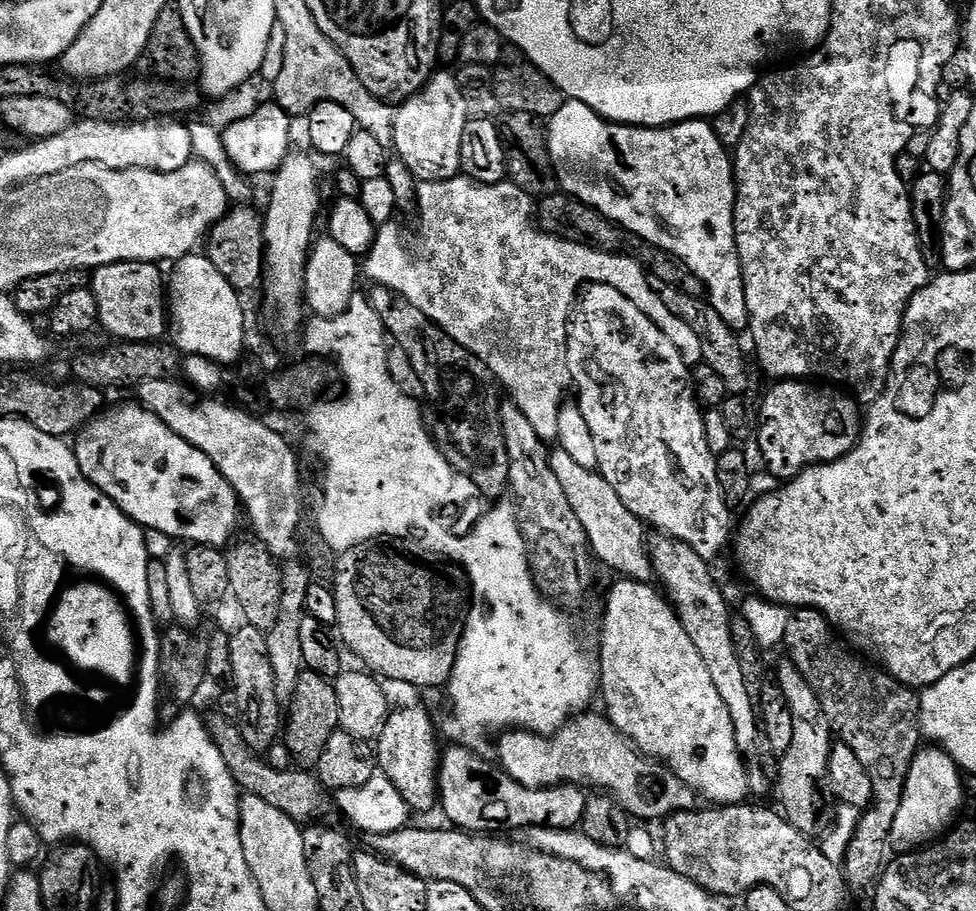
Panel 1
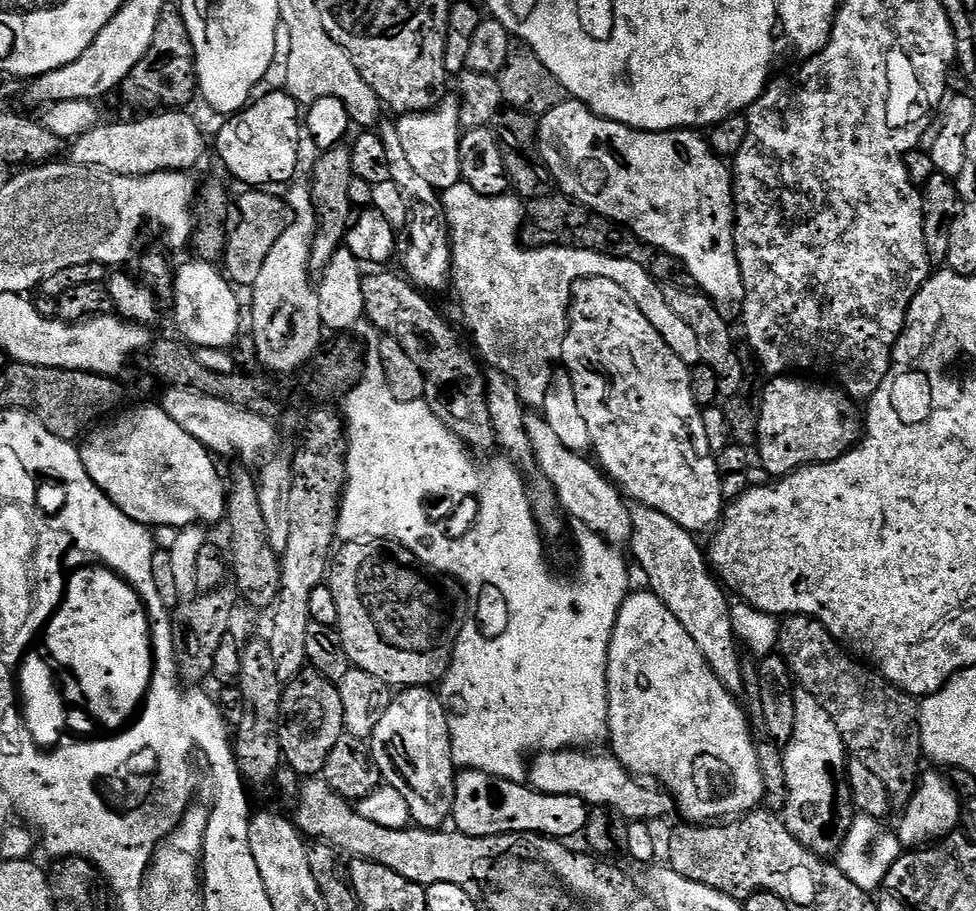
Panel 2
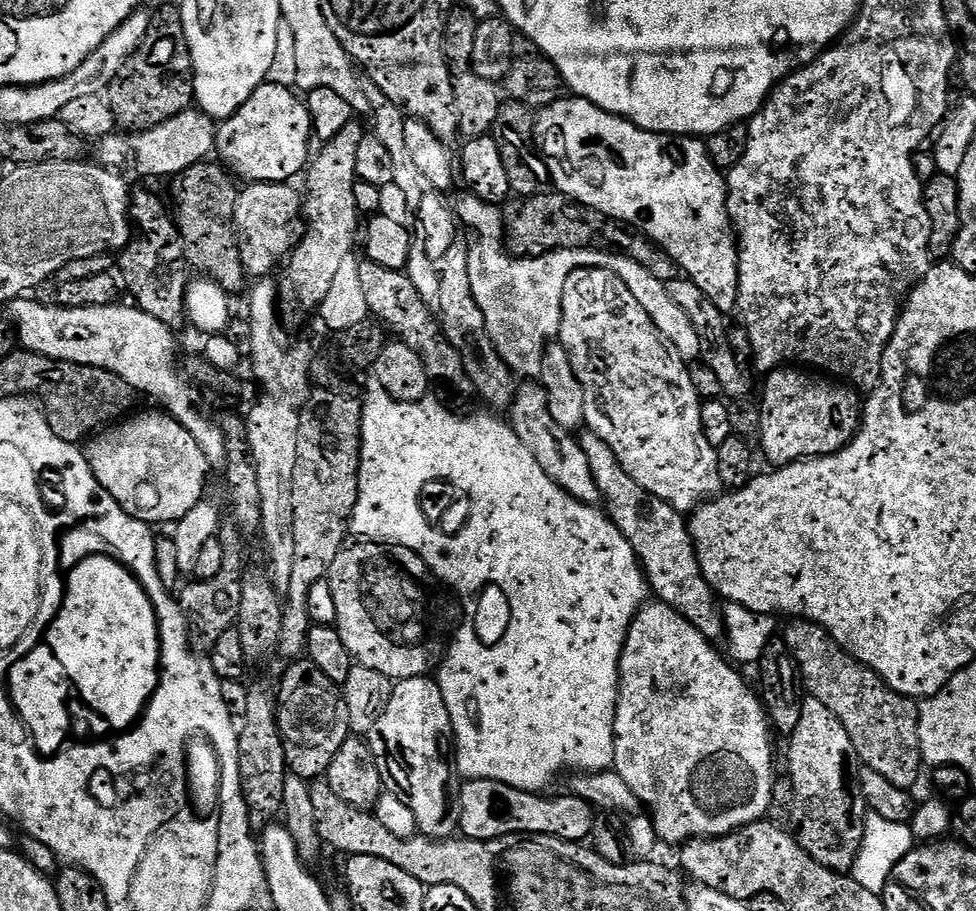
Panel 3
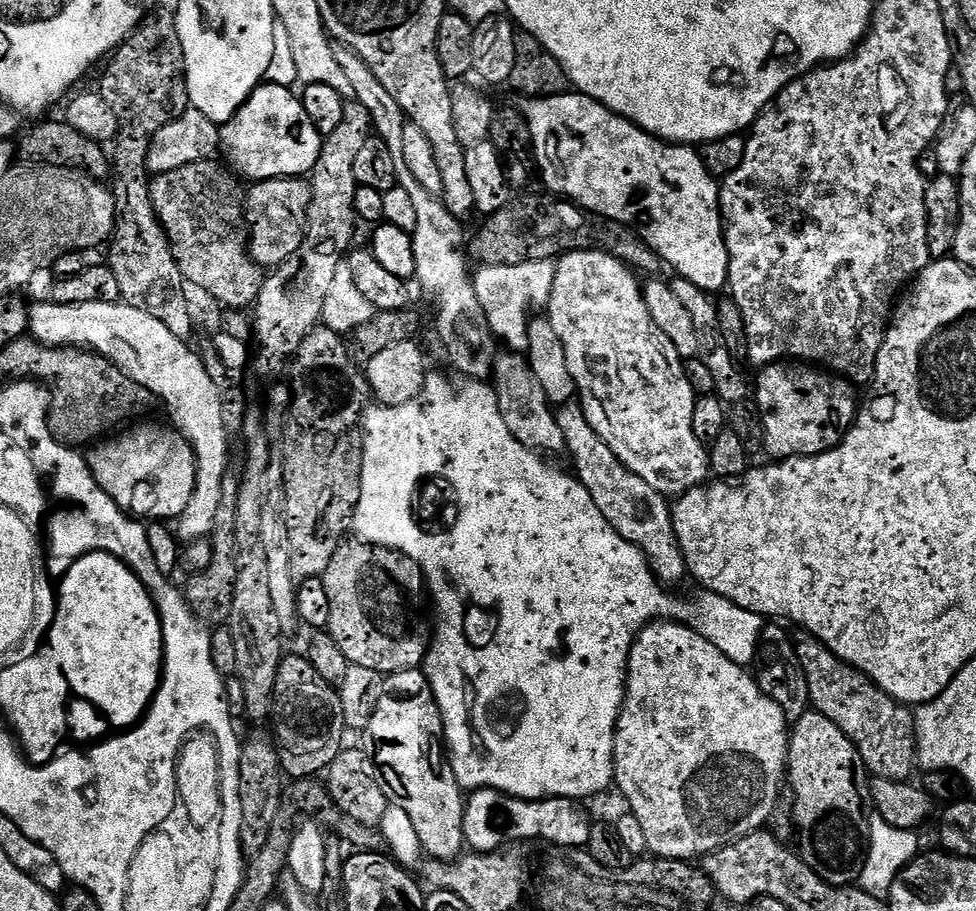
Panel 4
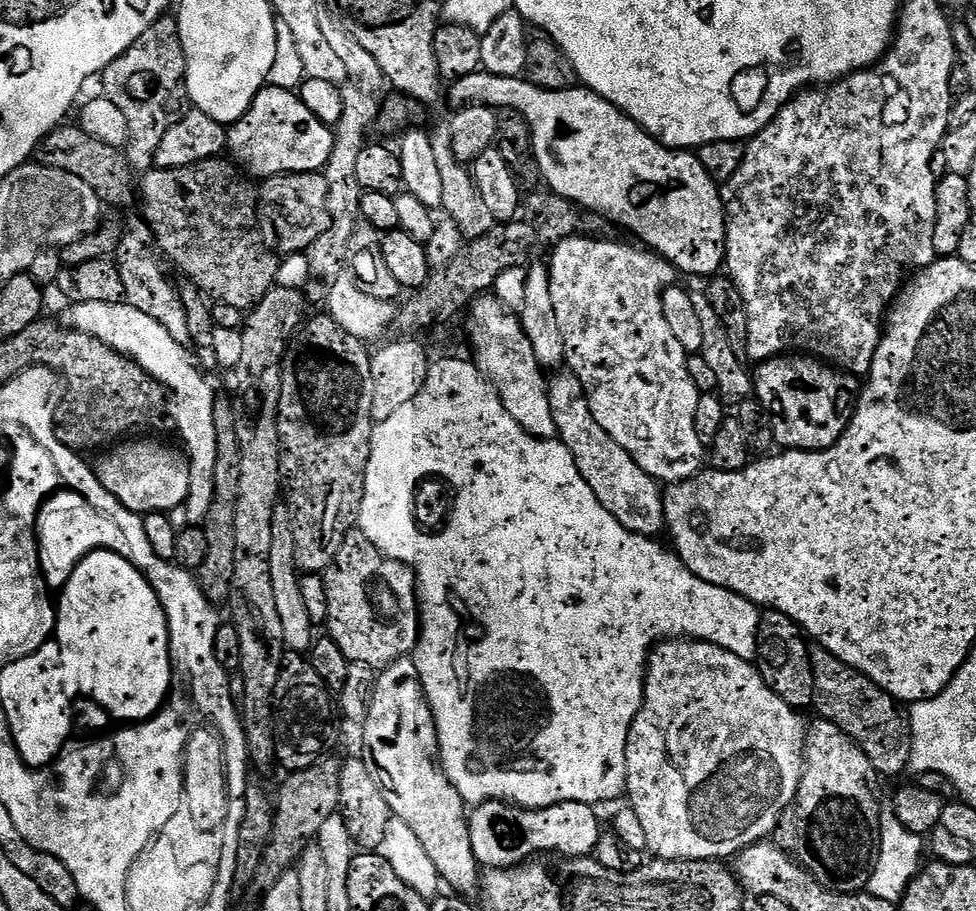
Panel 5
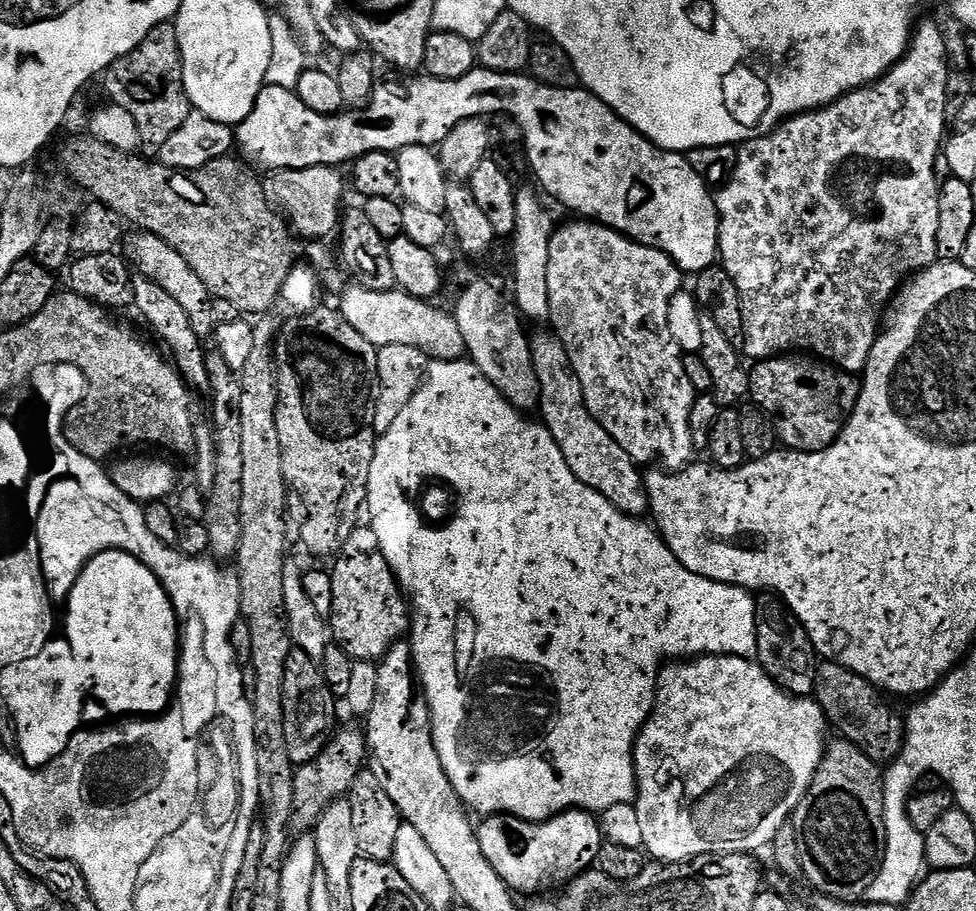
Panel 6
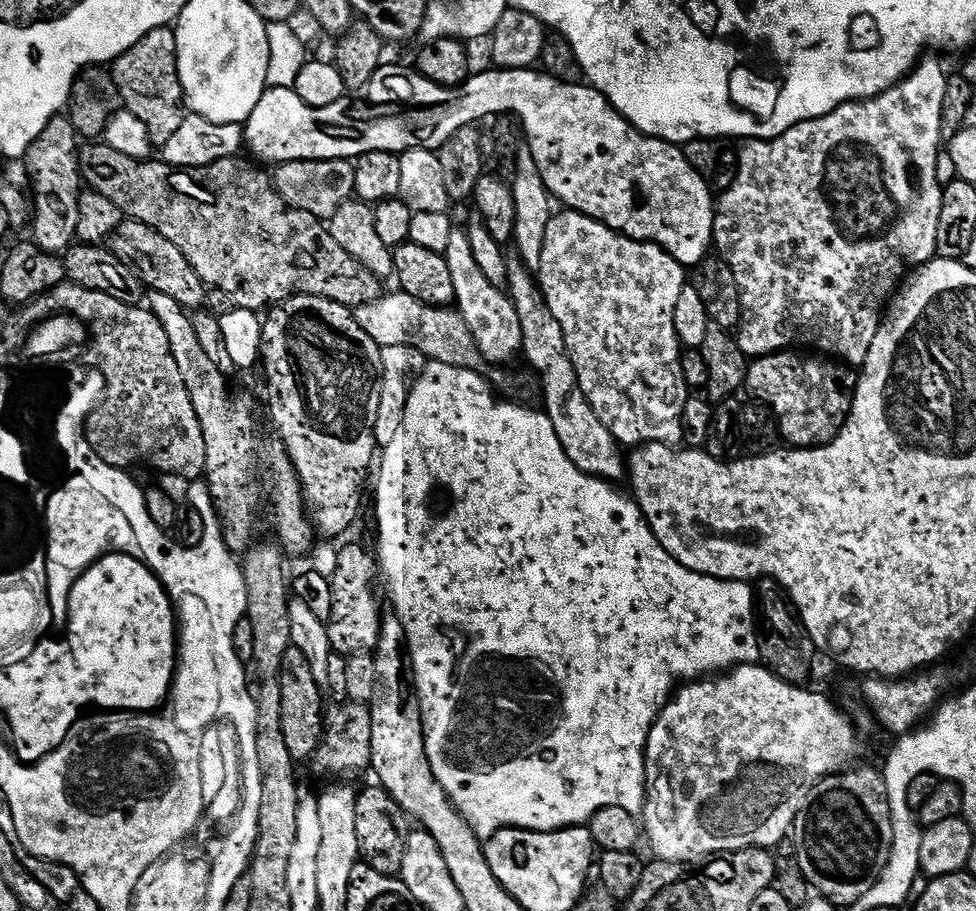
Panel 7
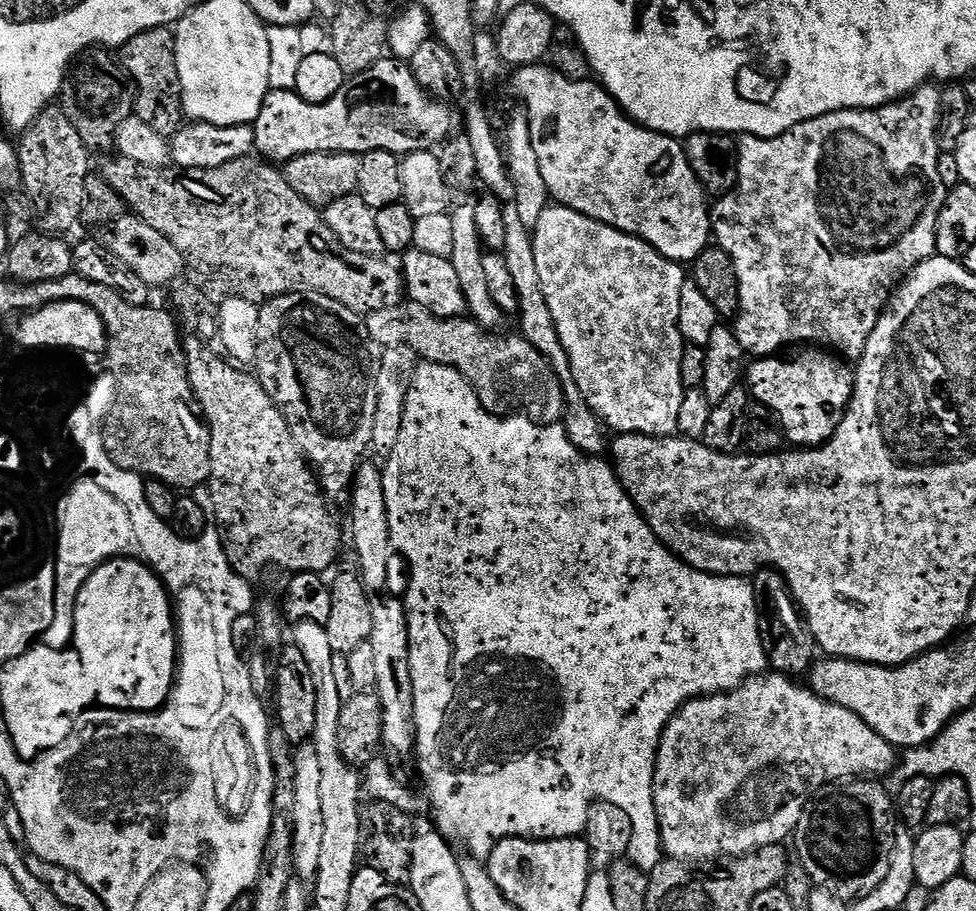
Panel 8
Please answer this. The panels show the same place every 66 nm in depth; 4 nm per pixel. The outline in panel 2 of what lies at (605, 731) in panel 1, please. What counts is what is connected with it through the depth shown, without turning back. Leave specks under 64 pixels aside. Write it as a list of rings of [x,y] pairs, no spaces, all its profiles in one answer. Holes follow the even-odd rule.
[[[592,750],[539,753],[527,769],[527,779],[537,792],[577,796],[589,806],[612,808],[629,822],[653,822],[652,820],[660,820],[663,816],[673,815],[674,797],[671,792],[661,790],[648,782],[641,782],[615,756],[595,756],[594,753]]]

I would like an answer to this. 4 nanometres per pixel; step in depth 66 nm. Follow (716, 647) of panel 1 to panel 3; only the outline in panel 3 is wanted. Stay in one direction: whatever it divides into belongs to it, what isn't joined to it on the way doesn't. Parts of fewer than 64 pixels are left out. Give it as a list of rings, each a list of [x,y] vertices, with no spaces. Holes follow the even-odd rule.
[[[584,430],[579,433],[578,439],[582,454],[586,454],[586,459],[590,462],[590,474],[594,474],[594,482],[600,491],[606,515],[615,522],[640,559],[640,567],[644,569],[651,595],[659,603],[682,614],[682,618],[689,620],[706,639],[719,641],[719,636],[721,639],[725,635],[724,614],[716,593],[712,591],[698,566],[694,542],[688,533],[688,520],[677,508],[638,486],[638,482],[634,482],[634,478],[630,478],[630,474],[622,470],[614,450],[610,450],[610,446],[606,446],[606,442],[598,438],[598,434]]]

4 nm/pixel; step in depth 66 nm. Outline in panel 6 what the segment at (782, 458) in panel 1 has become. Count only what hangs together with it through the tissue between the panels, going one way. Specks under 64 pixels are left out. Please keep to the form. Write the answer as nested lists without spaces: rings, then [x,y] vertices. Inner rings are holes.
[[[781,354],[753,363],[750,368],[750,400],[776,422],[779,443],[794,452],[820,452],[840,437],[844,425],[856,409],[861,381],[853,373],[804,354]]]

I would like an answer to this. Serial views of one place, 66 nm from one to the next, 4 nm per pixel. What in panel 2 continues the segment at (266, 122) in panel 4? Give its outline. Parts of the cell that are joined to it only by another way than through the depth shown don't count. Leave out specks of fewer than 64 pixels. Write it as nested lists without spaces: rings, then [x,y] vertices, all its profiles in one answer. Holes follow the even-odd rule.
[[[287,91],[265,93],[261,100],[253,99],[243,110],[229,115],[216,136],[216,152],[225,170],[244,186],[259,190],[270,186],[266,184],[287,185],[293,179],[300,164],[300,136],[302,140],[301,105]]]

